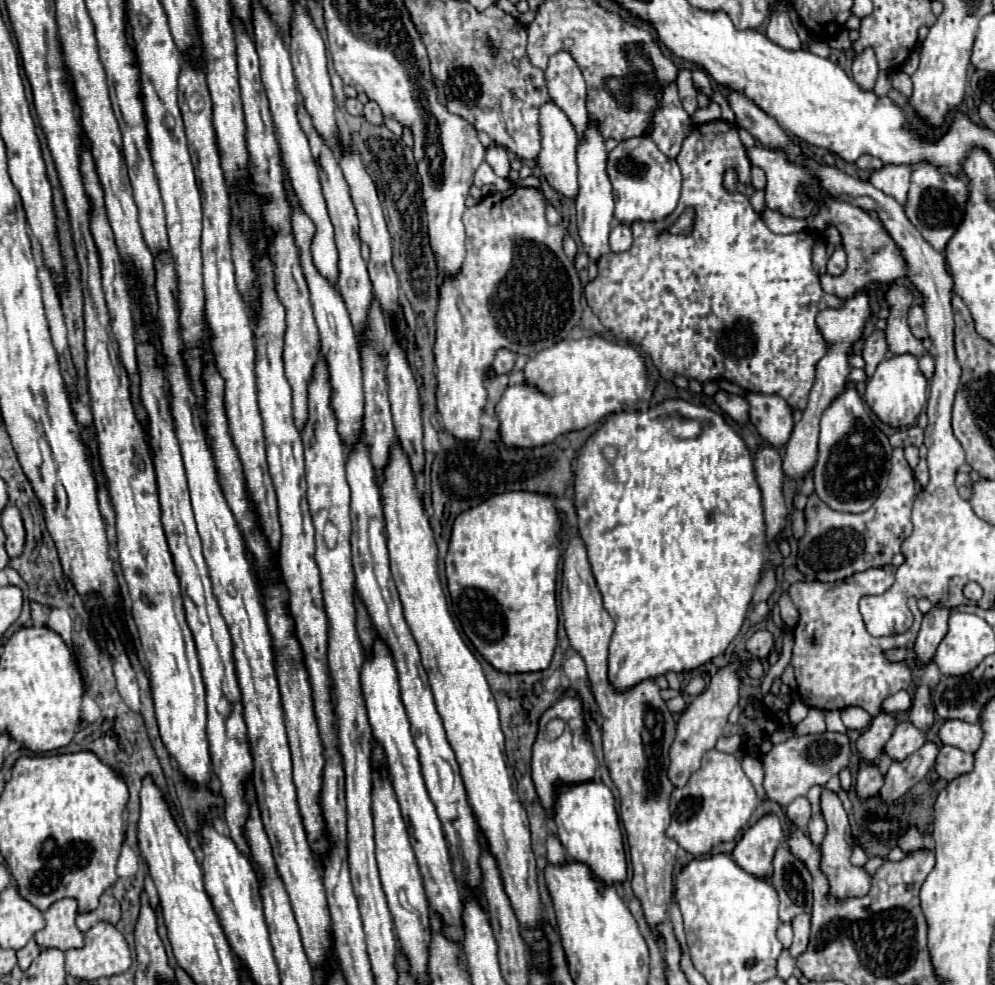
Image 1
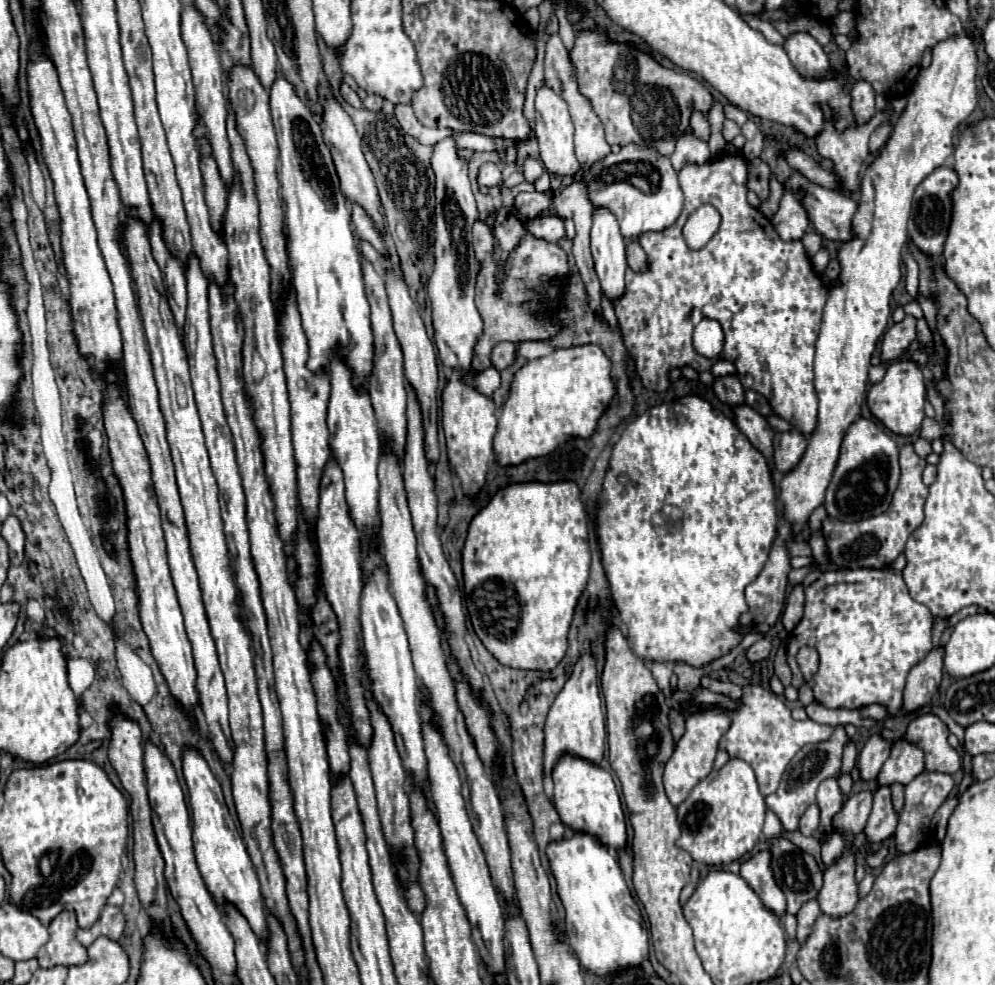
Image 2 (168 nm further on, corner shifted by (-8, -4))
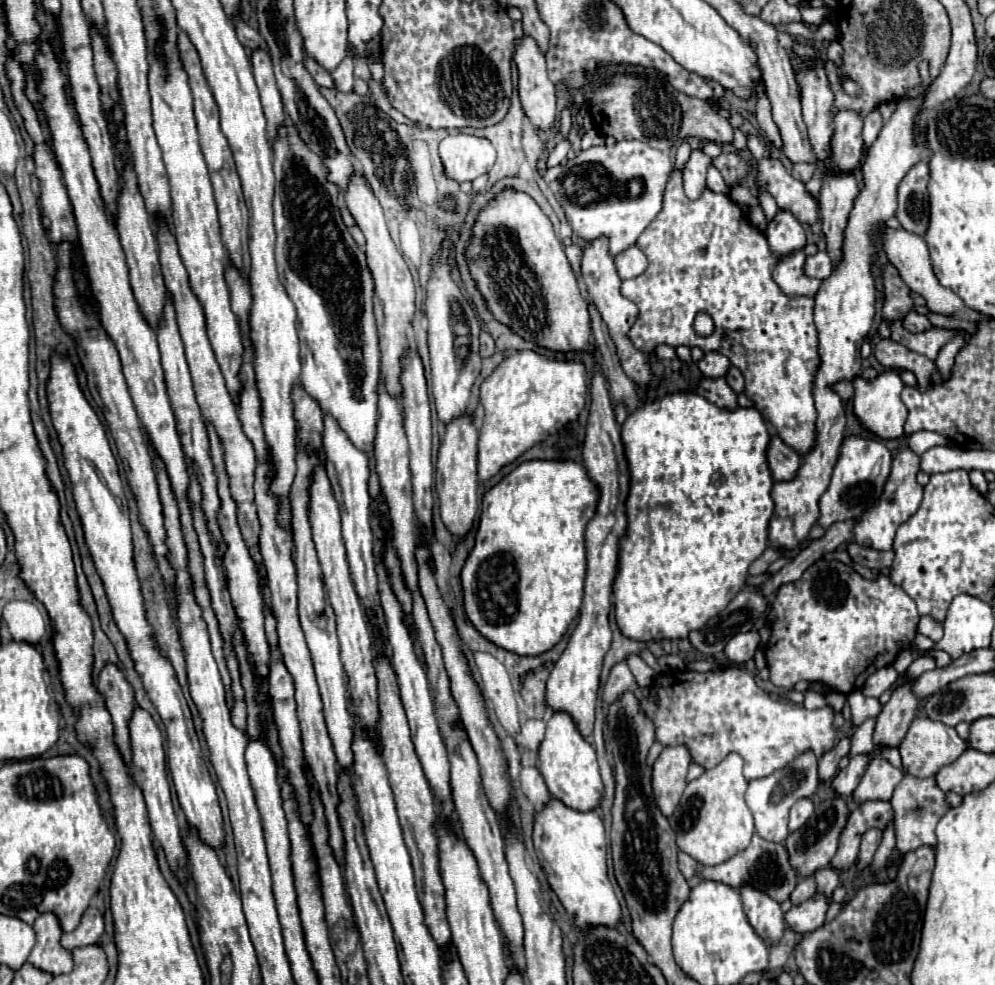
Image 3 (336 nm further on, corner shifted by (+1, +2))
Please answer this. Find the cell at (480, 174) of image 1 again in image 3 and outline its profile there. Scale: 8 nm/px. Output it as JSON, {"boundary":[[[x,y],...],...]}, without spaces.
{"boundary":[[[457,133],[441,139],[439,157],[445,175],[457,183],[463,183],[491,171],[495,163],[495,147],[485,137]]]}

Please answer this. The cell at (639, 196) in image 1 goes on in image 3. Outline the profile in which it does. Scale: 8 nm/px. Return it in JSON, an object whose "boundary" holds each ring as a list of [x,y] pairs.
{"boundary":[[[617,141],[613,147],[601,145],[581,151],[575,159],[563,165],[561,175],[549,183],[555,199],[561,203],[569,225],[583,241],[595,241],[597,237],[609,239],[609,255],[619,255],[627,247],[635,245],[643,229],[657,217],[663,203],[663,191],[669,179],[673,163],[667,153],[645,145],[643,141]]]}

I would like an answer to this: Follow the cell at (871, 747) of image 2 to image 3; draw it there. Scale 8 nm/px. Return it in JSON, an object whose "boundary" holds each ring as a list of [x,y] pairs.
{"boundary":[[[867,755],[851,757],[849,765],[847,765],[845,769],[841,769],[841,771],[833,777],[833,781],[831,781],[833,791],[835,791],[837,795],[841,795],[841,797],[849,797],[849,795],[855,791],[855,787],[859,785],[859,781],[861,781],[861,777],[863,777],[863,773],[865,773],[865,769],[867,769],[867,763],[869,763]]]}

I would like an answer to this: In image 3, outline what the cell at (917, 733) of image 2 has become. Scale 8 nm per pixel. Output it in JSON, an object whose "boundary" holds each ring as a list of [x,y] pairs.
{"boundary":[[[919,715],[913,725],[909,727],[907,737],[903,739],[903,743],[899,745],[899,753],[903,759],[903,769],[913,775],[913,777],[933,777],[941,767],[953,763],[965,749],[967,749],[967,741],[963,741],[957,731],[941,721],[933,721],[925,715]]]}

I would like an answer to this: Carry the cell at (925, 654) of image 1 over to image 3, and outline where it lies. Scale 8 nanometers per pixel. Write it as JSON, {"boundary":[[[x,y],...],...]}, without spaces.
{"boundary":[[[903,685],[893,691],[889,703],[885,703],[883,711],[877,717],[873,743],[877,747],[899,747],[909,725],[917,717],[919,701],[911,693],[911,685]]]}

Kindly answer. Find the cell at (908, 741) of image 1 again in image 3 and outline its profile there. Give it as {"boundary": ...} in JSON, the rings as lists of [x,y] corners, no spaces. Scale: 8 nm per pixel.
{"boundary":[[[875,755],[861,783],[853,791],[853,799],[859,805],[865,801],[889,801],[901,779],[903,779],[903,771],[895,769],[881,755]]]}

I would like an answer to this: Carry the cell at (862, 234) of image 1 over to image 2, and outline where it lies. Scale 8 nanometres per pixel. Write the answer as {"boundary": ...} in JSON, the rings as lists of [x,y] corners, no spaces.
{"boundary":[[[798,173],[792,175],[786,181],[786,185],[788,187],[802,187],[806,191],[802,203],[804,203],[816,231],[824,239],[840,241],[840,243],[854,239],[852,217],[858,211],[856,199],[852,199],[850,195],[840,193],[840,191],[818,187]]]}

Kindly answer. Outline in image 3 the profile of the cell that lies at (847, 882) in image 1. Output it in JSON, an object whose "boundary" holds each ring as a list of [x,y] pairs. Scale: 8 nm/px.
{"boundary":[[[817,893],[815,897],[811,897],[809,901],[801,903],[801,905],[795,905],[791,907],[787,913],[785,913],[785,923],[789,925],[791,931],[799,933],[799,935],[805,935],[805,933],[811,933],[815,929],[819,929],[825,921],[825,913],[827,913],[827,901],[821,893]]]}

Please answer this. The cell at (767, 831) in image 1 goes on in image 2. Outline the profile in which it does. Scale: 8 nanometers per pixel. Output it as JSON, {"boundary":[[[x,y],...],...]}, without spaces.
{"boundary":[[[760,851],[752,855],[748,861],[742,863],[740,875],[746,879],[746,883],[750,883],[750,887],[758,893],[758,897],[770,911],[774,911],[776,915],[784,915],[786,897],[774,881],[770,869],[770,857],[772,857],[770,851]]]}

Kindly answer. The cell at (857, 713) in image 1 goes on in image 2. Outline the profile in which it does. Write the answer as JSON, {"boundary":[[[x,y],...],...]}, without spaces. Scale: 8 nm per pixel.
{"boundary":[[[866,705],[866,707],[862,707],[862,709],[860,709],[860,717],[880,721],[880,719],[884,719],[884,717],[886,717],[886,709],[884,709],[882,705]]]}

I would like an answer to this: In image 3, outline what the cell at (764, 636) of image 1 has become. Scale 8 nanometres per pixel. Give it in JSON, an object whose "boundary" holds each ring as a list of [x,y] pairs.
{"boundary":[[[737,633],[737,637],[731,637],[731,641],[725,645],[725,655],[731,663],[747,663],[753,659],[759,645],[759,633]]]}

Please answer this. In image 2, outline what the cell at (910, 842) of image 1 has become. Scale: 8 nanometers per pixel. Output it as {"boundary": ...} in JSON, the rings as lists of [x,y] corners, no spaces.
{"boundary":[[[924,771],[922,775],[918,775],[914,781],[910,781],[906,785],[906,793],[904,793],[904,807],[900,811],[900,821],[894,833],[896,839],[896,851],[902,853],[912,853],[918,847],[924,845],[926,837],[928,837],[928,825],[930,819],[934,817],[934,813],[938,811],[938,807],[946,801],[950,789],[954,785],[954,779],[946,773],[932,773],[932,771]]]}

